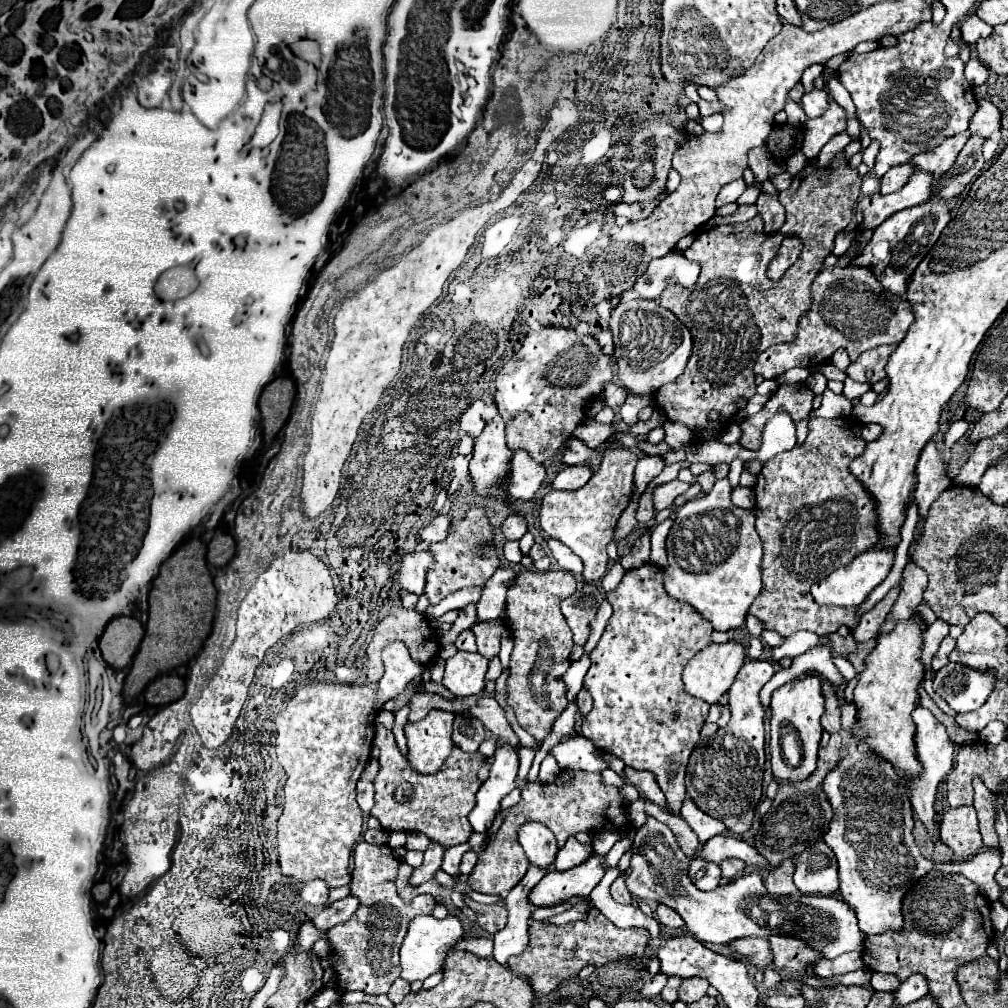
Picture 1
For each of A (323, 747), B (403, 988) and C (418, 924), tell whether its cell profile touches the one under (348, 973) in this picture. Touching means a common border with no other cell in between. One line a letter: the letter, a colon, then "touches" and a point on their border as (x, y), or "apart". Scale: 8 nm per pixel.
A: touches (351, 864)
B: touches (391, 984)
C: touches (405, 935)

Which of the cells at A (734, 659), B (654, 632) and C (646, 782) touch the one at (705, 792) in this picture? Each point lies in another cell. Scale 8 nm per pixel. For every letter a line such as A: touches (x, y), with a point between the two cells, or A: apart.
A: touches (734, 678)
B: touches (686, 768)
C: apart

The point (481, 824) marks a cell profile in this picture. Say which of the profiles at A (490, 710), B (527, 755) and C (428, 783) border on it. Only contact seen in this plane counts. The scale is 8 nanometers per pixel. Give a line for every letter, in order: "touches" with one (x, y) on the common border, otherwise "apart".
A: touches (509, 746)
B: touches (518, 762)
C: touches (472, 808)

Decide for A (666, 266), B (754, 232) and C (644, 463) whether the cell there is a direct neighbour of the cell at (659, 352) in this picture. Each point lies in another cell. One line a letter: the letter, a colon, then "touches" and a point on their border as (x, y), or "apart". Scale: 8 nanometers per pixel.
A: touches (648, 299)
B: touches (691, 338)
C: apart

